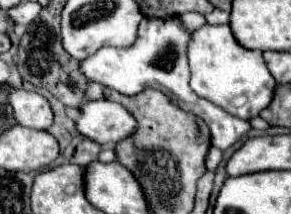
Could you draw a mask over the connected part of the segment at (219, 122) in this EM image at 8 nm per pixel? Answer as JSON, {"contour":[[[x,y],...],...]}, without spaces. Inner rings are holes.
{"contour":[[[145,16],[139,24],[139,34],[137,40],[131,48],[101,48],[93,56],[81,62],[81,72],[93,80],[101,82],[107,88],[113,88],[121,94],[133,96],[139,94],[145,88],[155,88],[167,94],[167,98],[179,106],[181,110],[197,114],[211,130],[211,144],[219,150],[227,150],[233,146],[237,140],[241,140],[249,130],[251,124],[241,118],[233,118],[213,102],[193,94],[189,88],[189,64],[187,64],[187,46],[191,38],[191,30],[187,30],[181,22],[179,16],[173,18],[153,18]]]}

